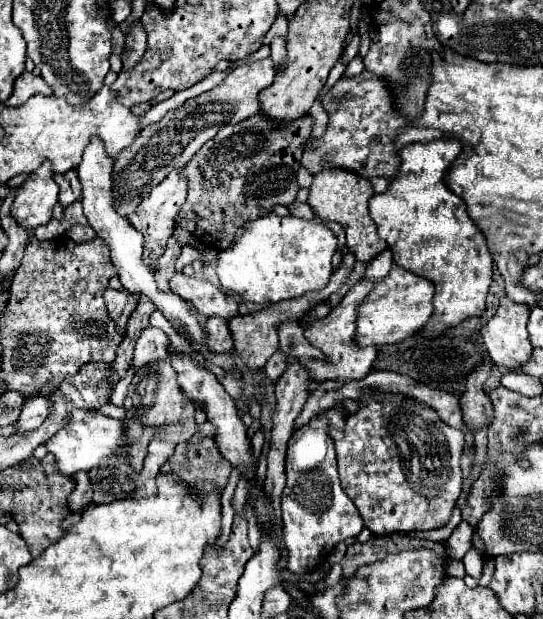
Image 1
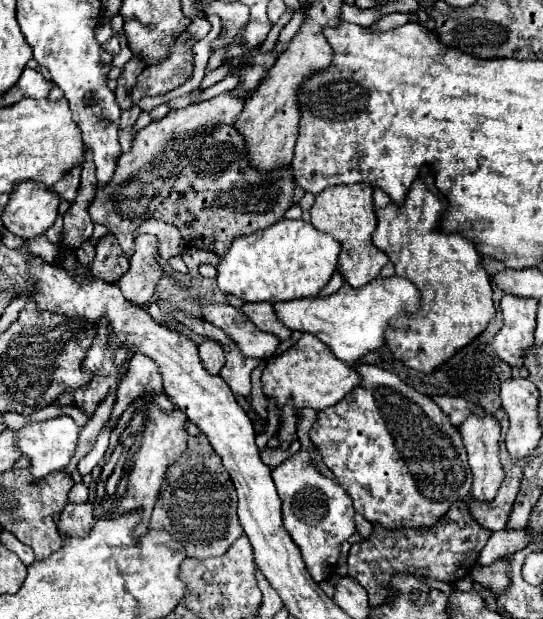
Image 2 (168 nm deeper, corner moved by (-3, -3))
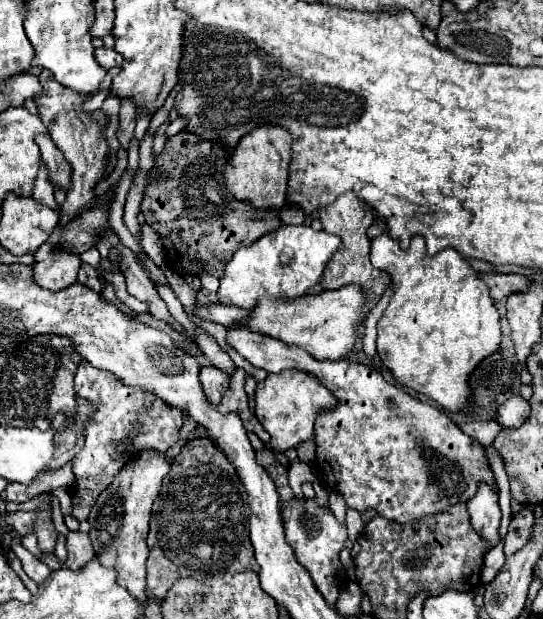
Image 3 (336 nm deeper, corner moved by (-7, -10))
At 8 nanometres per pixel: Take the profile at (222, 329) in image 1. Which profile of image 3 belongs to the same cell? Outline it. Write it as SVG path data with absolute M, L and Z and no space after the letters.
M204 367L200 371L200 383L202 383L202 389L204 389L204 395L206 395L208 403L218 405L224 391L228 389L230 377L224 375L224 371L220 371L216 367Z

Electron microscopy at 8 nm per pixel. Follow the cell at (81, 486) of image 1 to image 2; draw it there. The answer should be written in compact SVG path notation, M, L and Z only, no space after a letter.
M68 502L64 512L60 514L58 530L68 536L86 536L92 524L94 524L94 514L90 502L82 502L82 504Z

